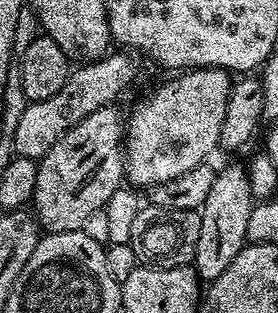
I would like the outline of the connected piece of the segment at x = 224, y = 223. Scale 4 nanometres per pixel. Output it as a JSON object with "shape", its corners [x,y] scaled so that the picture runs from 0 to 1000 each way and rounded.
{"shape":[[[871,524],[817,527],[791,537],[766,572],[766,597],[752,610],[752,636],[737,636],[730,665],[716,681],[723,700],[723,751],[709,764],[709,802],[694,856],[716,875],[716,895],[755,904],[853,827],[878,783],[892,780],[888,728],[896,687],[910,665],[903,588],[888,569],[888,543]]]}

